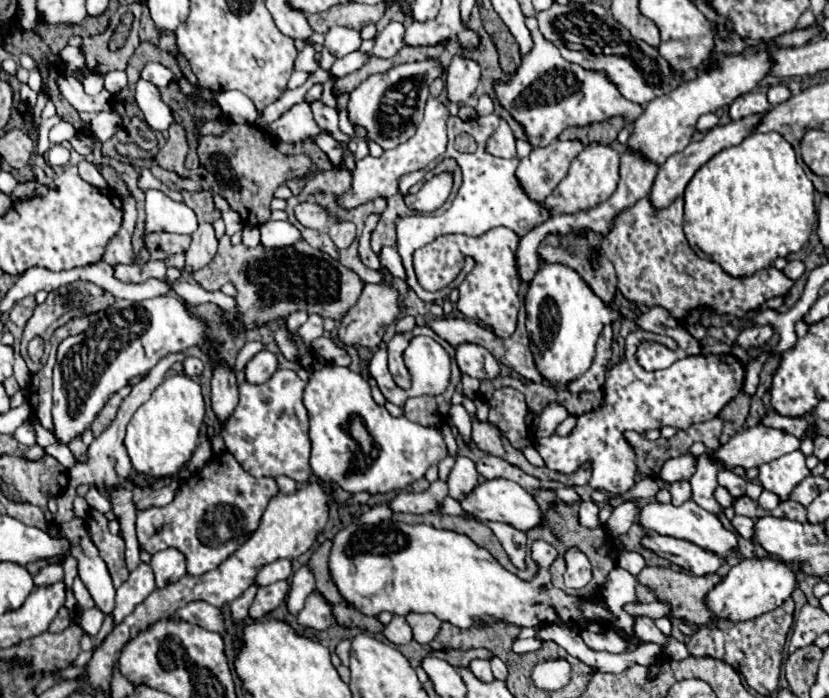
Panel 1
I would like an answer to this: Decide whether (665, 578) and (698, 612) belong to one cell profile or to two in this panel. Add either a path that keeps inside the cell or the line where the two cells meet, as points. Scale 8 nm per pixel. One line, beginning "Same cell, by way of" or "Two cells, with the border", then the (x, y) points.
Same cell, by way of (668, 593)

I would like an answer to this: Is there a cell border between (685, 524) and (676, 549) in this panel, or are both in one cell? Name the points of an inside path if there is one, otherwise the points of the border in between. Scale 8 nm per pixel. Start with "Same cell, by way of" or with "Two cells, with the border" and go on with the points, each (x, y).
Two cells, with the border (644, 531), (688, 540), (705, 550), (719, 554), (719, 556), (724, 556), (728, 561)

